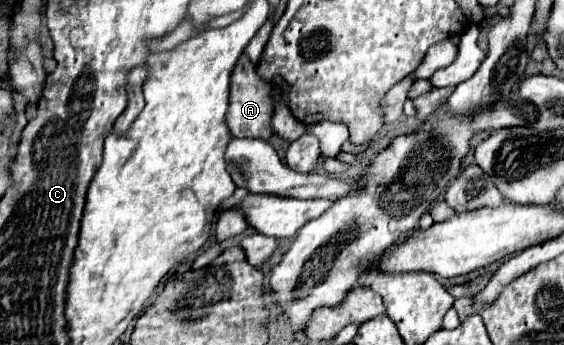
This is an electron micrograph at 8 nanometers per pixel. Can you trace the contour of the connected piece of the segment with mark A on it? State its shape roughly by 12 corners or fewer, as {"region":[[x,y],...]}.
{"region":[[243,53],[229,85],[229,133],[271,139],[271,91]]}

